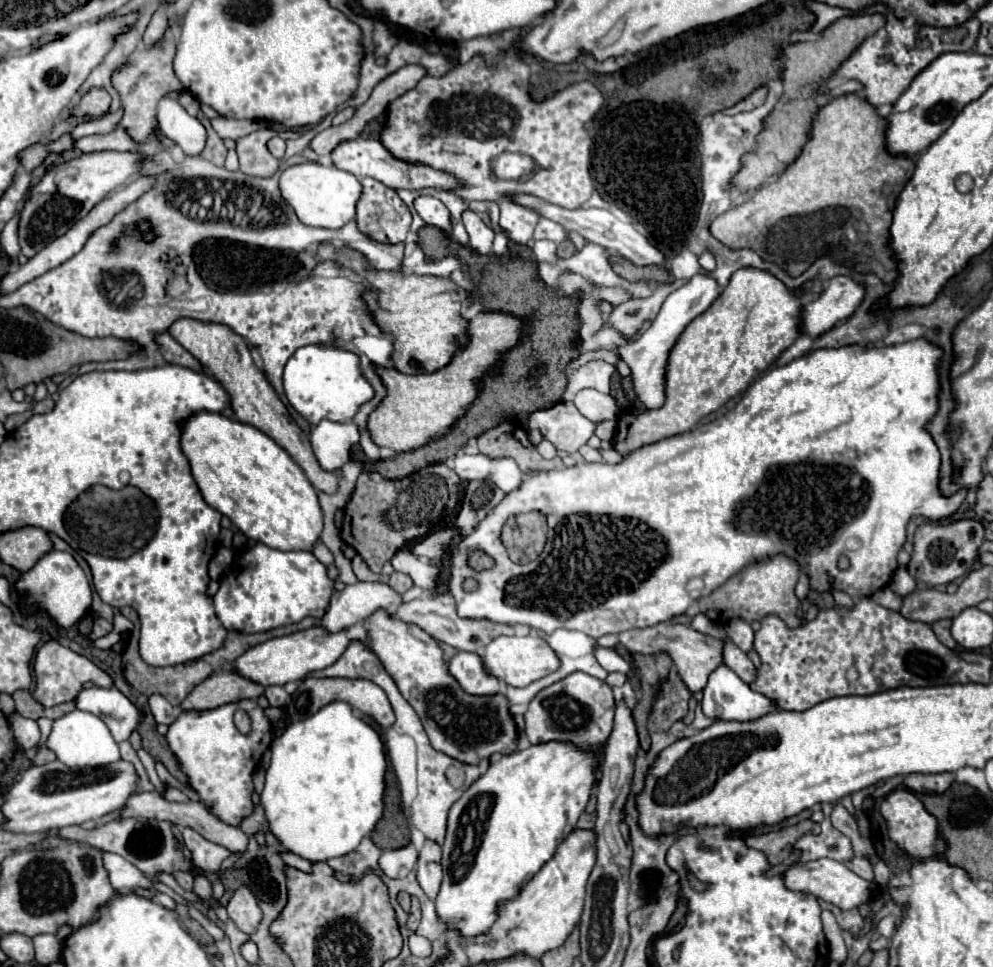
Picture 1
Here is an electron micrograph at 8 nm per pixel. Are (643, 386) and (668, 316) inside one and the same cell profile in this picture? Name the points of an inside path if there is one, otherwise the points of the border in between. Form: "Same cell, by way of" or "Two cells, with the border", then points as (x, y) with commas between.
Same cell, by way of (643, 373)

